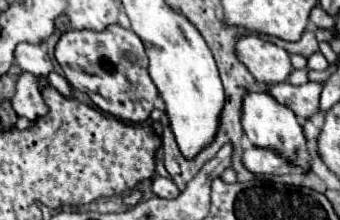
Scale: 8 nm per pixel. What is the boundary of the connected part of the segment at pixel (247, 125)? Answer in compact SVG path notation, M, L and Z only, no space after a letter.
M267 91L247 93L241 101L241 125L253 145L269 147L269 149L281 153L289 163L295 163L297 167L305 169L305 165L309 161L309 151L307 151L307 141L303 137L303 129L295 117L295 113L289 107L277 103L273 95L269 95Z

